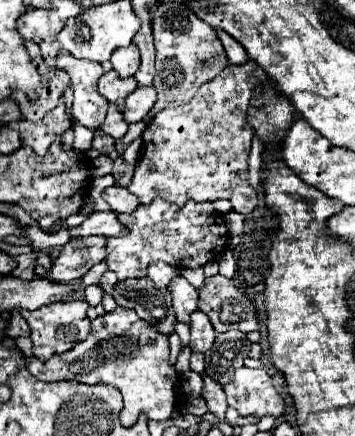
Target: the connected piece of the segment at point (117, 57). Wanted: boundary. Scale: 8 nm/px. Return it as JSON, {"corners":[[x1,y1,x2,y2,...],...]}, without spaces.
{"corners":[[129,45,123,49,115,49,111,55,111,63,113,69,121,75,121,77,131,77,137,73,139,65,141,65,141,57,139,57,139,49,137,45]]}

